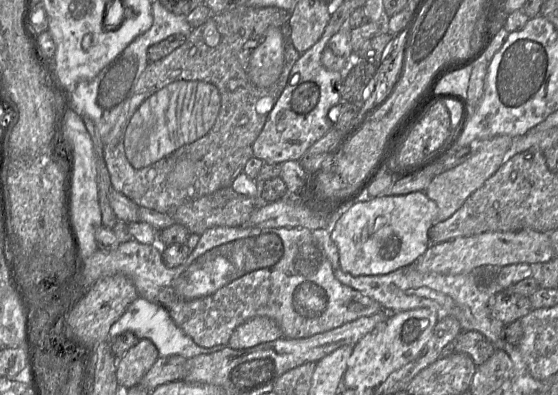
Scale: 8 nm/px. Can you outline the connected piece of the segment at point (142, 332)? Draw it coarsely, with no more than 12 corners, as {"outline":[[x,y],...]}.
{"outline":[[141,296],[111,326],[150,339],[160,356],[192,359],[229,347],[197,345],[163,307]]}

